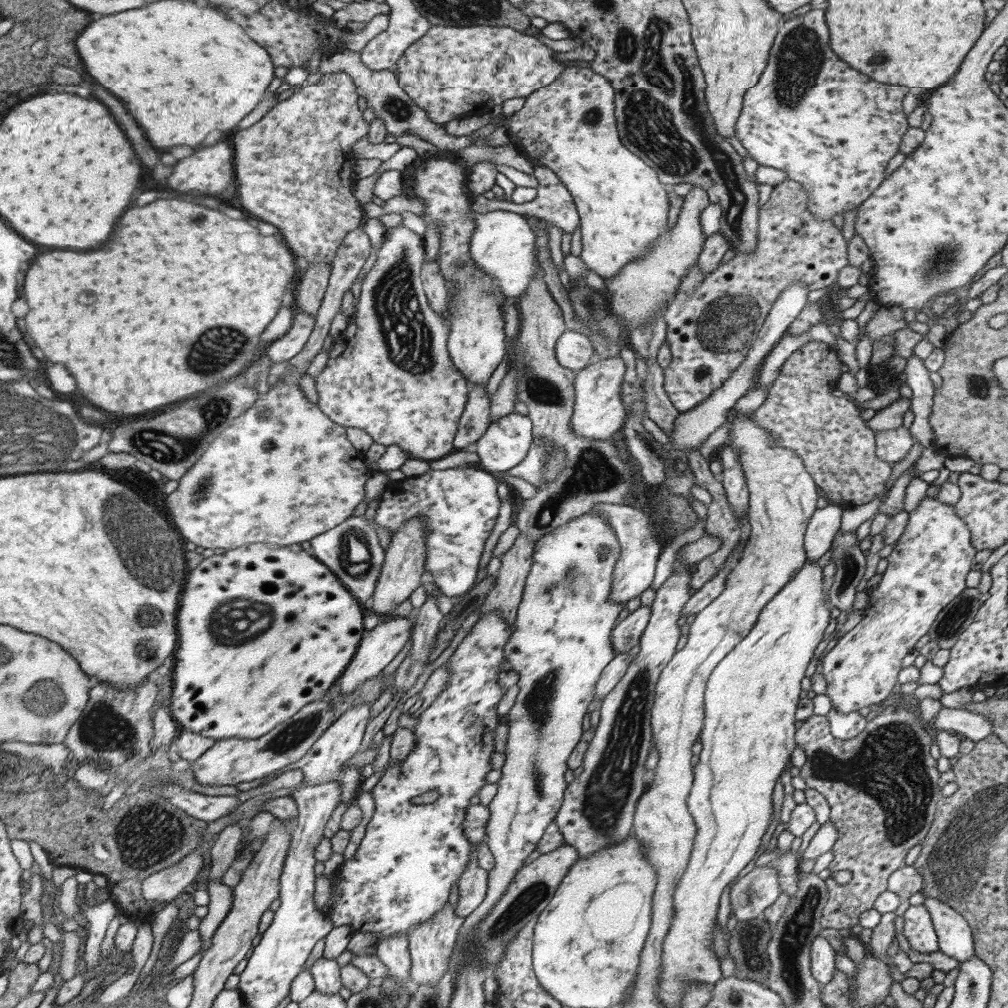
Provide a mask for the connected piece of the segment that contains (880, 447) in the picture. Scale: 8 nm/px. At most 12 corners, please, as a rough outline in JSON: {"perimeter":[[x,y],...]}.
{"perimeter":[[903,425],[876,431],[876,456],[898,462],[914,441]]}

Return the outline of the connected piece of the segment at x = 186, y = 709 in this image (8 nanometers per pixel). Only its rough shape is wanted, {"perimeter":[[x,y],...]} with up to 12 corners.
{"perimeter":[[301,544],[205,558],[171,716],[254,740],[324,698],[362,605]]}

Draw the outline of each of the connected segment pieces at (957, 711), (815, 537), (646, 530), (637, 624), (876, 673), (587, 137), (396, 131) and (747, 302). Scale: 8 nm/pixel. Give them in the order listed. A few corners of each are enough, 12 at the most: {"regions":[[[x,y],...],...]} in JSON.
{"regions":[[[941,707],[933,728],[955,730],[977,743],[993,733],[985,717],[964,708]],[[843,507],[814,511],[804,537],[807,562],[822,558],[841,528]],[[598,503],[620,556],[609,600],[627,603],[654,580],[664,542],[649,513]],[[641,605],[612,630],[615,654],[638,646],[651,606]],[[926,496],[822,659],[838,713],[880,704],[977,550]],[[566,67],[506,120],[555,172],[590,272],[615,277],[667,229],[658,173],[630,152],[615,90]],[[322,54],[317,73],[345,72],[388,135],[414,133],[457,152],[477,141],[432,122],[400,88],[394,70],[373,71],[361,54]],[[773,186],[759,241],[665,309],[666,395],[708,400],[791,282],[834,285],[848,242]]]}

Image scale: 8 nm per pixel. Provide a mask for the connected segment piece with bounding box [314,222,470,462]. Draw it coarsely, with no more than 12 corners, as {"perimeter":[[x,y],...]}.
{"perimeter":[[388,231],[314,379],[335,424],[431,462],[470,384]]}

